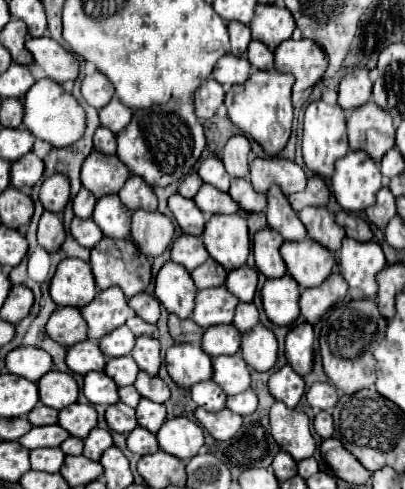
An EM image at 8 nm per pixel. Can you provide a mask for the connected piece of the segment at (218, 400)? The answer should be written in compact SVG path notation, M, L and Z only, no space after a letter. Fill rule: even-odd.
M203 381L203 383L197 383L191 387L191 395L193 395L193 401L203 407L205 411L221 411L225 409L225 401L227 401L227 395L223 393L223 389L215 383L215 381Z

